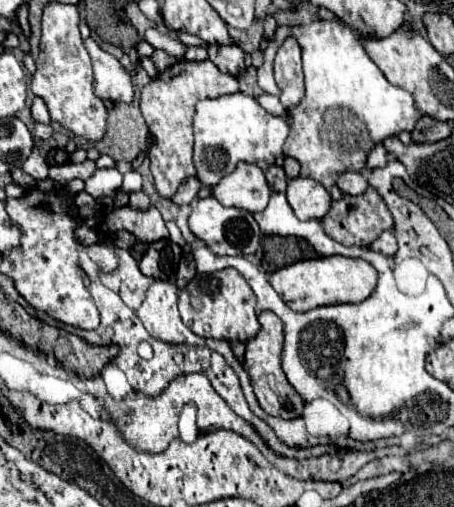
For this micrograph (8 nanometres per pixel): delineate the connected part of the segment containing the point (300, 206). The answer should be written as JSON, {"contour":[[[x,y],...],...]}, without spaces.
{"contour":[[[292,178],[286,188],[288,204],[300,220],[318,220],[328,212],[330,194],[312,178]]]}

